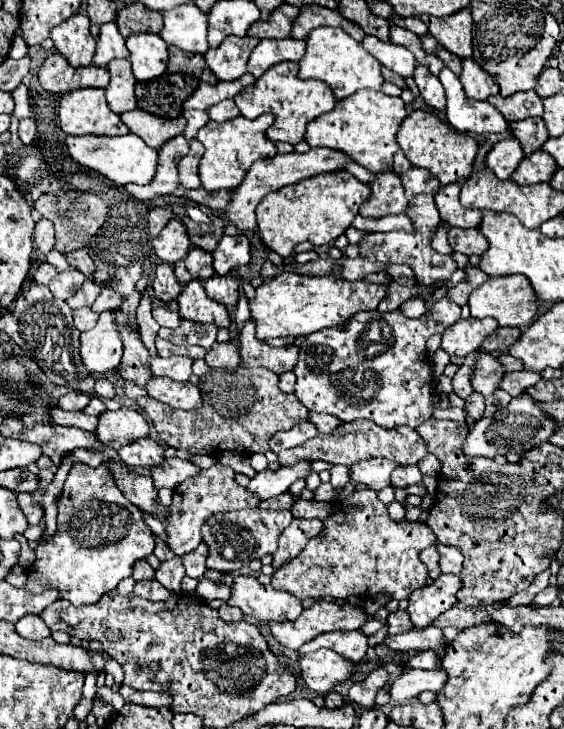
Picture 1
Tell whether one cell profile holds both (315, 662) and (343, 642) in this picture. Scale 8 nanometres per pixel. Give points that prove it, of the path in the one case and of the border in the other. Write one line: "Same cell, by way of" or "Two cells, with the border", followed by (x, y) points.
Two cells, with the border (300, 657), (318, 652), (321, 648), (326, 648), (339, 653), (342, 657), (350, 658), (356, 663)

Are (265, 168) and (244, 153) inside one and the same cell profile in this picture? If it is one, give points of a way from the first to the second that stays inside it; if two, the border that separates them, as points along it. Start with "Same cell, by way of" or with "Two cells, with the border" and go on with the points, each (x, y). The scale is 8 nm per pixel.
Two cells, with the border (233, 190), (243, 181), (243, 178), (246, 176), (246, 173), (250, 170), (250, 167), (256, 161), (259, 161), (260, 159), (273, 159), (277, 154)

